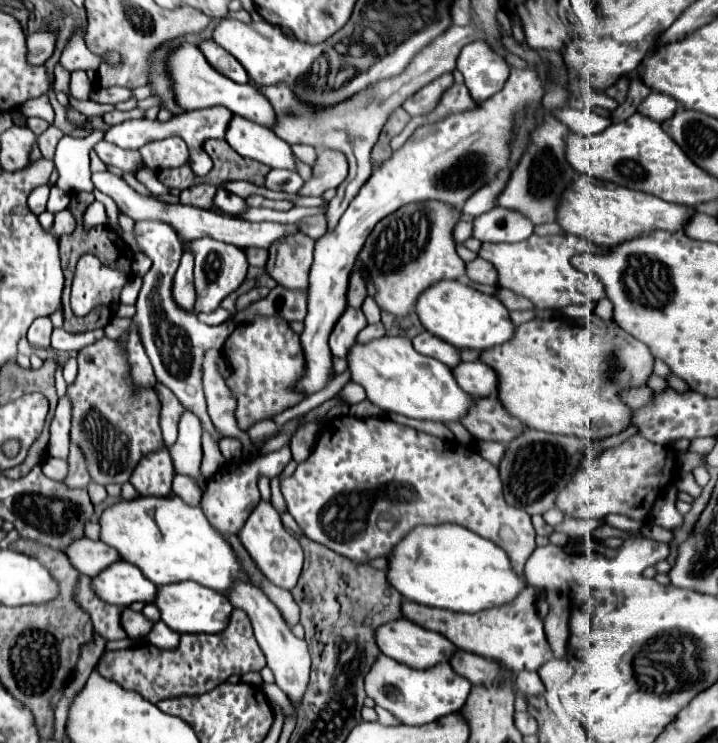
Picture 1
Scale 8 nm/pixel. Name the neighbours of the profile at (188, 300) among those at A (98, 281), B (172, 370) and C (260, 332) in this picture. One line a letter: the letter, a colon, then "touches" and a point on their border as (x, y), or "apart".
A: apart
B: touches (171, 285)
C: apart

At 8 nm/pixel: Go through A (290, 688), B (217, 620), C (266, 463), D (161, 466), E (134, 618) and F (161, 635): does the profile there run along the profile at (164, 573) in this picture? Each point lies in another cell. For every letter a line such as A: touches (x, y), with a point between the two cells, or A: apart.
A: touches (243, 583)
B: touches (196, 583)
C: touches (210, 522)
D: touches (154, 495)
E: apart
F: apart

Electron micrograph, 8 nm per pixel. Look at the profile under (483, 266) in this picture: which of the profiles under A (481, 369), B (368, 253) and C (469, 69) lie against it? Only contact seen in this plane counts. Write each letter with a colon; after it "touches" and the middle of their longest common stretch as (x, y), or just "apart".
A: apart
B: touches (465, 271)
C: apart

